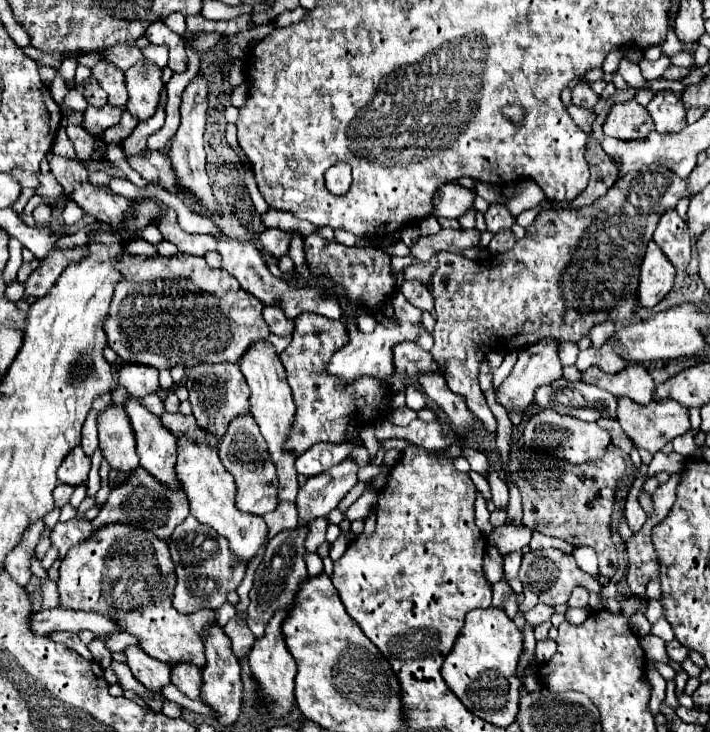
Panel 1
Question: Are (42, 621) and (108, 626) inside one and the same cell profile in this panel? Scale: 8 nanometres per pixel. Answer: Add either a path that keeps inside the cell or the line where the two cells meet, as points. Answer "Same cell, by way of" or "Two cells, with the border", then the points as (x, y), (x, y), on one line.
Same cell, by way of (74, 624)

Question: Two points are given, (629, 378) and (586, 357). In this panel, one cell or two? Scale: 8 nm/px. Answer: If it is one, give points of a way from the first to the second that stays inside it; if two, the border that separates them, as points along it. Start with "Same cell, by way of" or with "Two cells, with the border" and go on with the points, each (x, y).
Two cells, with the border (583, 373), (589, 368), (597, 367), (607, 374), (618, 374), (621, 370), (625, 369), (627, 362)

